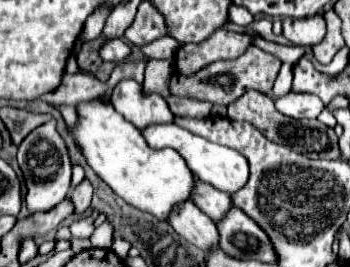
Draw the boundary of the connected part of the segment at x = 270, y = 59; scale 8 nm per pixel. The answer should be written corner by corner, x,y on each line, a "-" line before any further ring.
250,46
240,58
218,60
216,64
208,64
208,68
200,68
200,72
194,72
192,76
184,76
180,72
174,72
170,76
168,88
170,88
172,96
196,98
196,100
206,100
212,104
228,106
238,96
242,96
246,90
258,90
258,92
272,90
278,70
280,70
280,60
276,56
260,50
258,46

